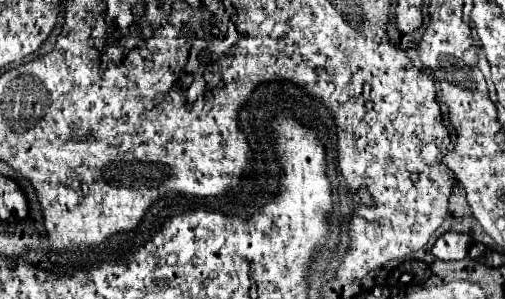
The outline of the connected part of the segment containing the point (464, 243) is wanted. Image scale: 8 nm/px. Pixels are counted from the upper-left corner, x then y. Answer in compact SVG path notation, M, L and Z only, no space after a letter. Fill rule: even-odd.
M444 233L436 239L432 247L432 255L442 261L458 261L468 255L470 245L472 245L472 237L466 233Z

